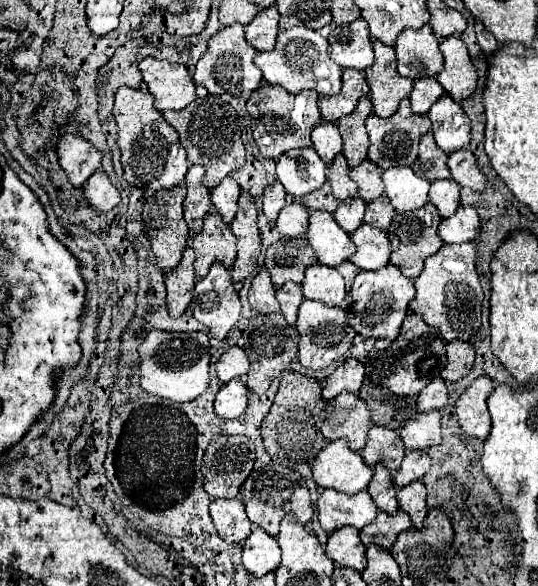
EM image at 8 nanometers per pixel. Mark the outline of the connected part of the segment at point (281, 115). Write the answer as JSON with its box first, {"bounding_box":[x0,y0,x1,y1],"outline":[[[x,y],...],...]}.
{"bounding_box":[245,86,321,160],"outline":[[[261,86],[259,90],[255,90],[247,100],[245,112],[253,118],[253,140],[259,146],[261,156],[277,160],[287,150],[311,146],[311,130],[321,122],[321,112],[317,104],[319,94],[315,94],[315,90],[301,90],[297,94],[291,94],[279,86]]]}

